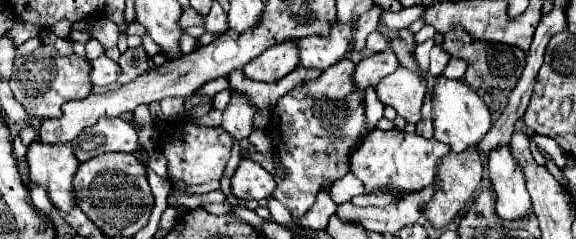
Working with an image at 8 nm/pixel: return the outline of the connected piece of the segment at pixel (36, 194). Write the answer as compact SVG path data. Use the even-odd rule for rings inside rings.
M29 177L25 179L25 183L27 183L29 191L31 191L31 199L33 199L35 209L39 209L39 213L45 213L45 215L47 215L47 213L53 209L51 201L49 201L49 197L47 197L47 191L45 191L41 185L37 185L35 181L31 181Z

